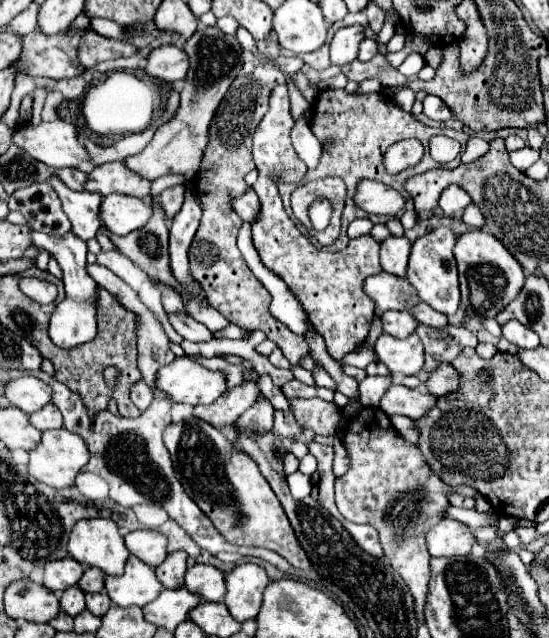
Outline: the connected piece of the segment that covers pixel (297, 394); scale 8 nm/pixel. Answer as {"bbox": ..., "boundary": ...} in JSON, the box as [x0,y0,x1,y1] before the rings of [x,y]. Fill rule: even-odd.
{"bbox":[281,379,333,402],"boundary":[[[293,379],[287,382],[281,388],[285,397],[289,398],[323,398],[327,402],[333,400],[333,392],[327,390],[327,388],[321,388],[321,386],[313,386],[313,388],[304,388],[304,383],[301,381]]]}

